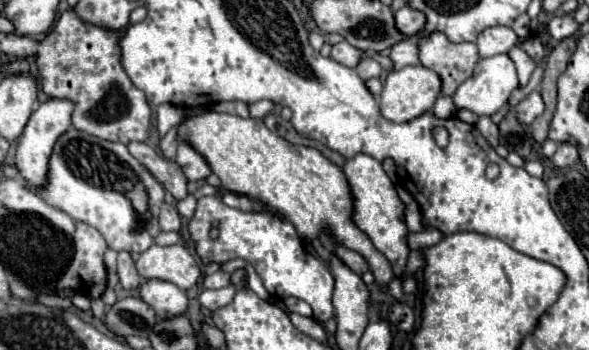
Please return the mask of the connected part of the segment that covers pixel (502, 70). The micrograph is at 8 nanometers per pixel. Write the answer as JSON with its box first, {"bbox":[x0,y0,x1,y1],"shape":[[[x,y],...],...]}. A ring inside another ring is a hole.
{"bbox":[452,54,518,116],"shape":[[[498,54],[494,58],[478,60],[472,76],[458,86],[452,100],[454,100],[454,106],[458,110],[470,110],[470,112],[474,112],[478,116],[492,116],[508,102],[510,92],[516,86],[518,86],[518,76],[516,76],[514,62],[508,58],[508,54]]]}

